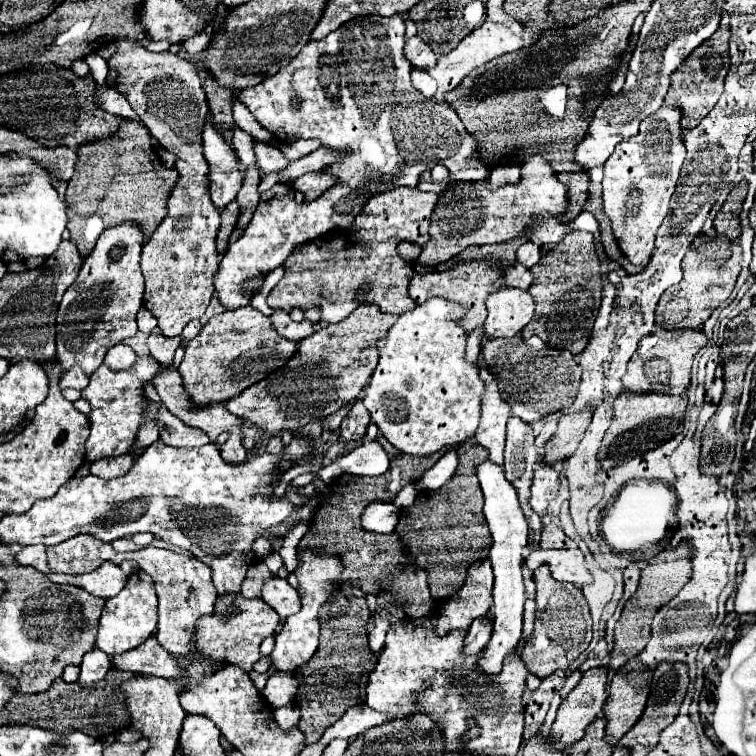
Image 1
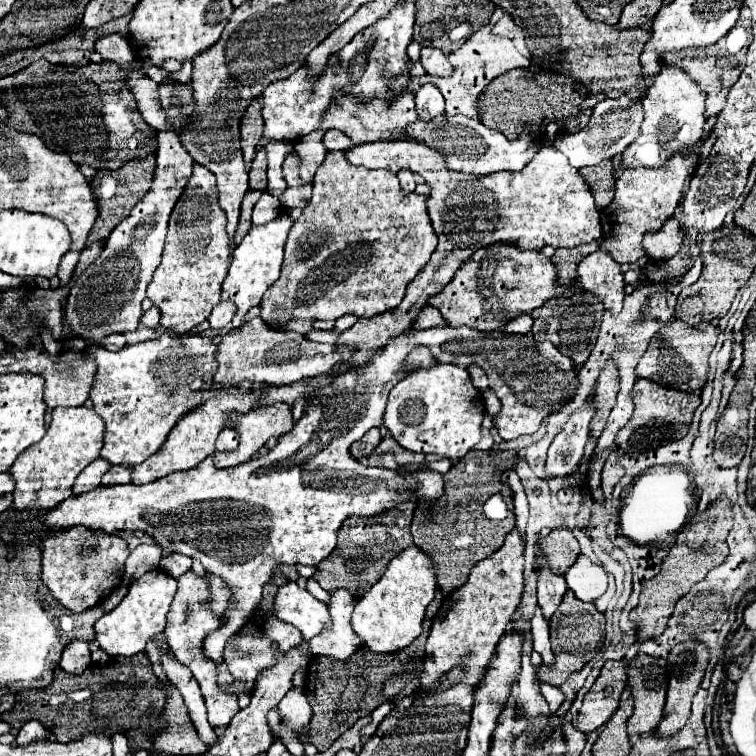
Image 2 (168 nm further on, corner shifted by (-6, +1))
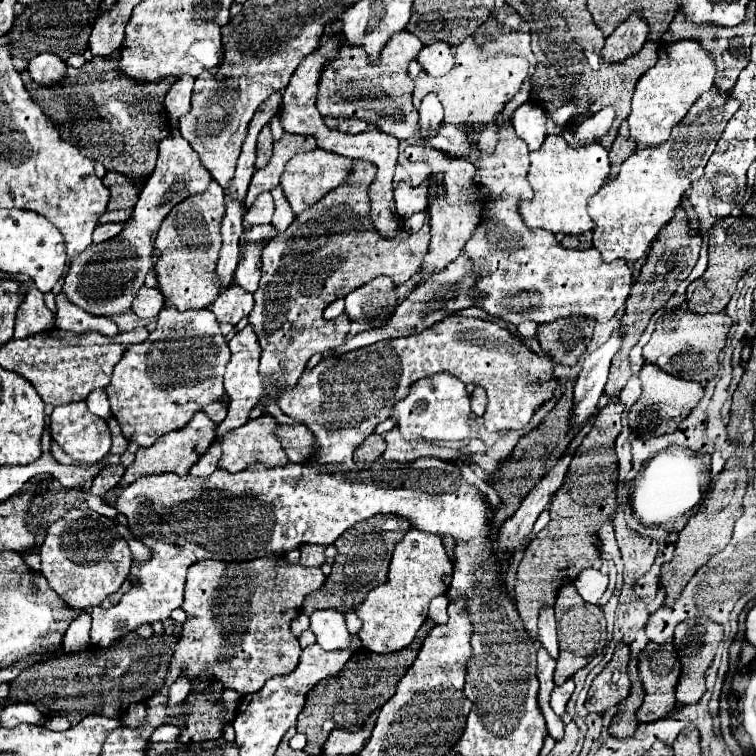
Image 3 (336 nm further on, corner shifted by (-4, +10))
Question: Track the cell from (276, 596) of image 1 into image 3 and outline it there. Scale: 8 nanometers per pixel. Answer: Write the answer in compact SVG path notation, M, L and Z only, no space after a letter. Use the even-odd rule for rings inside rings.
M337 610L313 612L311 630L317 636L317 644L323 650L347 650L347 648L351 648L351 634L345 626L343 614Z

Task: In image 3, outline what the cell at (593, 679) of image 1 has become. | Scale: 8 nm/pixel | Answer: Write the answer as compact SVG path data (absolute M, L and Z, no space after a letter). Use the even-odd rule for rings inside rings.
M619 644L611 662L603 668L603 672L593 680L589 688L587 710L589 712L605 712L611 706L617 706L621 700L629 696L631 680L627 674L629 666L629 646Z

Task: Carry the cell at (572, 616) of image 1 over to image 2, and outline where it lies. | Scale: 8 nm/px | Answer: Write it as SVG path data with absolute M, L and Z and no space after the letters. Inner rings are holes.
M581 603L581 605L575 605L575 609L577 609L575 613L562 614L559 612L551 617L551 645L555 653L555 663L553 665L541 663L537 667L537 677L543 683L559 687L573 671L579 671L587 661L595 659L603 647L605 617L595 609L593 603Z

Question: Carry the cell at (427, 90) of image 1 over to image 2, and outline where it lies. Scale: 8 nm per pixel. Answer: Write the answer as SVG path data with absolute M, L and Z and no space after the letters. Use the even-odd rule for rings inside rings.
M425 83L417 89L415 103L417 103L417 113L423 121L429 121L435 115L443 113L443 95L433 83Z

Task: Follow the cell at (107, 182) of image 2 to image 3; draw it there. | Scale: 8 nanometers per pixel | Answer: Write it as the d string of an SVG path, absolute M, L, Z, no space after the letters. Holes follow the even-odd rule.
M109 172L103 178L103 184L111 190L107 212L99 218L101 224L105 222L127 222L133 210L133 204L137 202L137 184L129 180L127 176L121 176L117 172Z

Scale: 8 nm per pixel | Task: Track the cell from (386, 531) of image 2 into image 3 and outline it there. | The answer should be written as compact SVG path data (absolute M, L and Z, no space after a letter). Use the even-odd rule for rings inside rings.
M377 514L365 522L357 522L349 532L345 532L335 542L337 556L333 562L331 576L327 576L325 586L321 590L313 592L303 604L305 616L311 616L313 610L325 610L325 608L349 612L357 604L361 604L361 600L367 596L369 588L377 588L377 584L383 584L387 580L387 568L391 562L393 548L399 540L403 540L403 536L409 528L411 528L411 524L405 518L391 516L391 514Z

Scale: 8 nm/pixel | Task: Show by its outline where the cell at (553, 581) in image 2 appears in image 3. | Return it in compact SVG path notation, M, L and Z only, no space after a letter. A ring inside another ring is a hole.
M543 608L541 616L539 616L539 634L537 634L537 638L543 644L543 648L549 652L549 656L553 660L557 660L559 644L557 644L557 630L555 630L553 608Z

